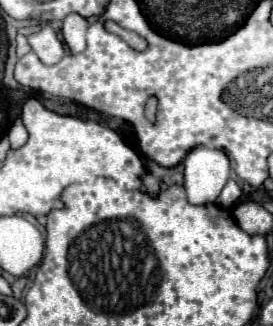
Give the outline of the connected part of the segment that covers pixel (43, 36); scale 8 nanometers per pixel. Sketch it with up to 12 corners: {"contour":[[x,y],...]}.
{"contour":[[46,24],[28,36],[32,50],[44,64],[64,58],[66,46]]}

